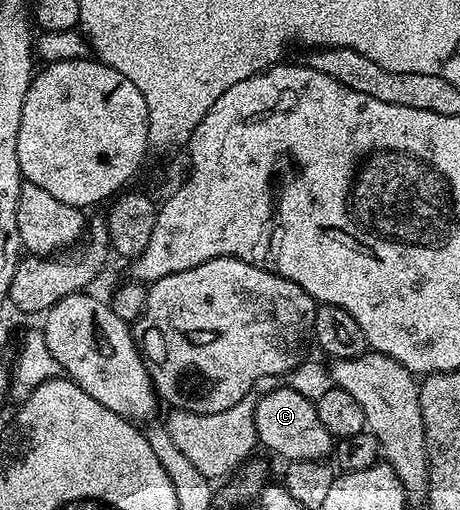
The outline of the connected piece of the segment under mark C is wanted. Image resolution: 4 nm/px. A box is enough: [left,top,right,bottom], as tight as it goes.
[254,385,334,461]

